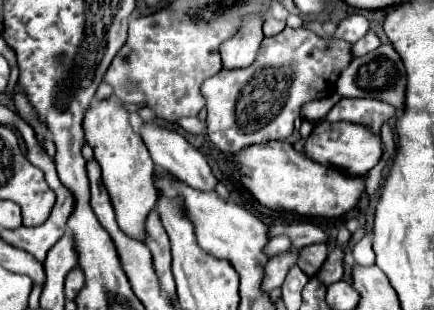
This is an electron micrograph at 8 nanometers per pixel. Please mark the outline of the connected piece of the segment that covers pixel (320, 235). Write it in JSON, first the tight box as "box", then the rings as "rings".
{"box":[270,222,328,248],"rings":[[[302,222],[302,224],[294,224],[294,226],[272,226],[270,234],[272,236],[288,234],[296,248],[328,242],[328,234],[322,228],[318,228],[316,224],[310,224],[310,222]]]}

